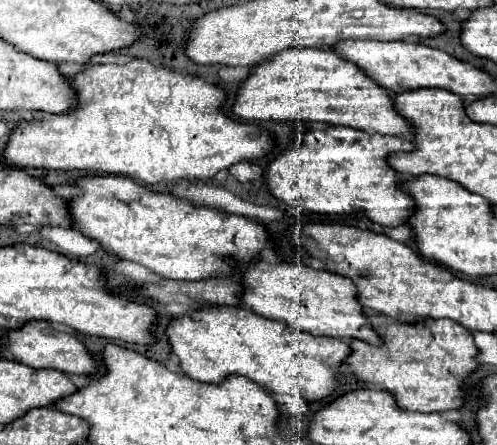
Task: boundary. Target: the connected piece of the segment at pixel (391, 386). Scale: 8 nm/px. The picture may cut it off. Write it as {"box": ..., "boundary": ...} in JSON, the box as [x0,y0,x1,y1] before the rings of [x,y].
{"box":[343,309,477,413],"boundary":[[[363,309],[363,315],[367,315],[367,321],[371,323],[371,327],[375,327],[375,333],[381,337],[381,343],[371,345],[363,343],[361,339],[353,339],[349,345],[351,355],[343,363],[345,373],[355,375],[359,381],[367,385],[373,385],[373,389],[389,391],[395,397],[397,405],[405,411],[431,413],[443,409],[457,409],[465,403],[465,379],[467,373],[471,373],[477,367],[473,359],[477,347],[473,343],[471,333],[465,327],[461,327],[451,319],[419,319],[417,323],[407,323],[389,315],[381,315],[371,309]]]}

